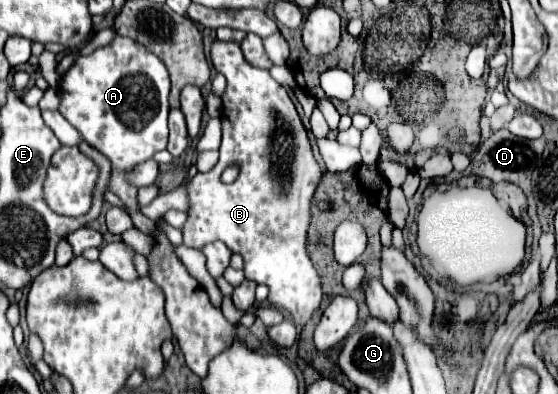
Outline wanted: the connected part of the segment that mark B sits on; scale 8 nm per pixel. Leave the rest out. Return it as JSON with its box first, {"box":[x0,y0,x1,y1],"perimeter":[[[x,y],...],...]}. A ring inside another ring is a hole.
{"box":[182,40,324,326],"perimeter":[[[220,40],[212,44],[212,64],[228,82],[222,94],[220,160],[210,172],[196,174],[186,184],[190,206],[186,212],[188,220],[182,226],[182,242],[188,248],[202,248],[214,240],[224,242],[232,252],[238,252],[244,258],[244,276],[270,288],[270,306],[286,310],[296,326],[304,326],[312,320],[324,298],[320,274],[306,252],[312,216],[310,208],[324,170],[312,154],[308,132],[294,102],[268,70],[250,66],[242,56],[240,46],[224,44]],[[214,60],[222,60],[224,64]],[[278,122],[280,128],[292,136],[292,142],[272,144],[272,140],[276,140]],[[276,146],[292,148],[292,156],[288,156],[290,178],[284,188],[280,188],[280,168],[272,160],[272,156],[278,156]],[[232,164],[238,166],[240,174],[232,184],[222,184],[220,174]]]}

